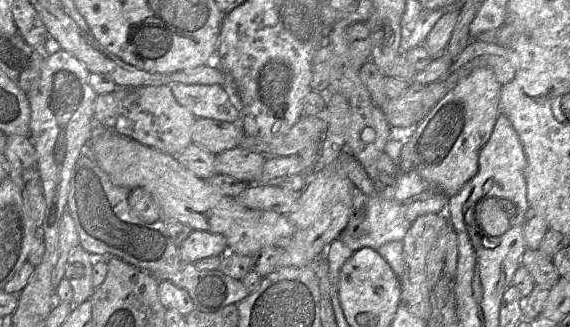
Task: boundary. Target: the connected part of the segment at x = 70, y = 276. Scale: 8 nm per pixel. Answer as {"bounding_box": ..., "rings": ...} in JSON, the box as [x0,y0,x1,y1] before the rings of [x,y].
{"bounding_box":[65,245,94,305],"rings":[[[81,245],[71,251],[65,266],[65,277],[73,288],[73,303],[79,305],[90,299],[94,293],[92,268],[94,255]]]}

